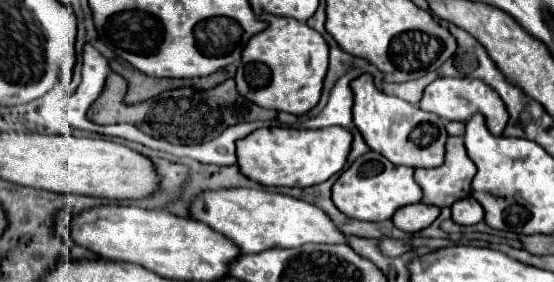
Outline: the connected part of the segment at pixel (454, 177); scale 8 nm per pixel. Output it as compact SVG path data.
M450 136L446 142L444 164L414 170L414 180L424 192L422 202L444 208L470 196L470 182L474 174L476 166L464 150L464 140L460 136Z

